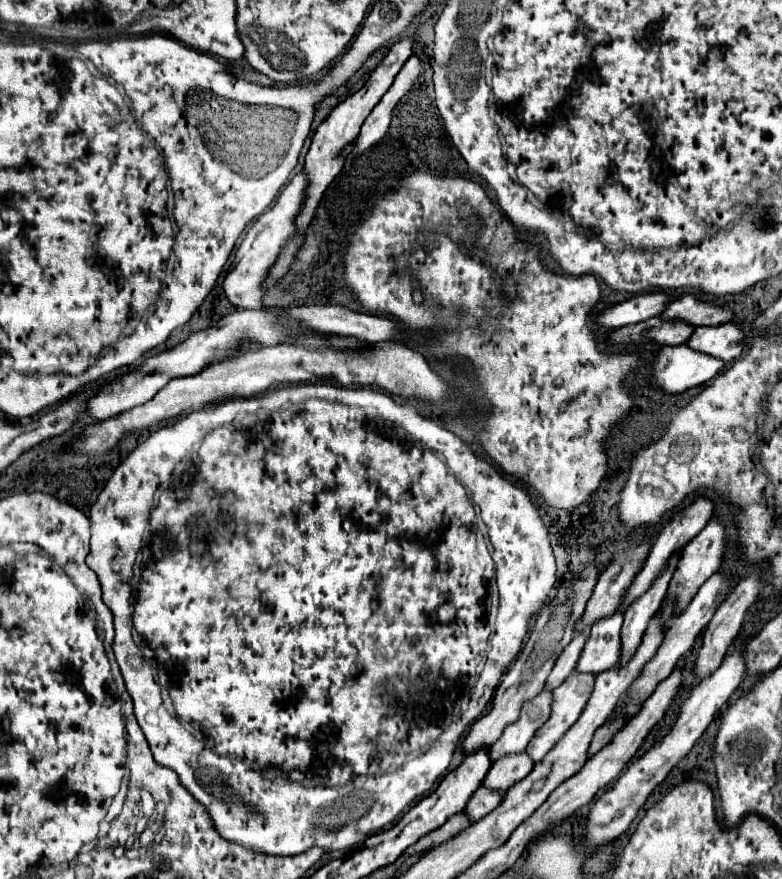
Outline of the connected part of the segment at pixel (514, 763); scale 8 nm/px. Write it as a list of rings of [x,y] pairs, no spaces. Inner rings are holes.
[[[522,751],[520,755],[504,755],[504,759],[498,759],[492,765],[482,785],[488,789],[508,789],[520,779],[524,779],[532,771],[532,767],[534,761],[526,751]]]

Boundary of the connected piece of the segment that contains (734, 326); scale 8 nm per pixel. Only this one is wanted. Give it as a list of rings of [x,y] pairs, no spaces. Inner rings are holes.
[[[730,321],[716,327],[696,327],[686,345],[730,363],[742,355],[744,337],[744,329],[736,321]]]

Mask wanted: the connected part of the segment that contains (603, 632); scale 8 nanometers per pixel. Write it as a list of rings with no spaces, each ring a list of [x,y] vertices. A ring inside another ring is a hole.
[[[620,611],[608,615],[608,619],[600,619],[600,623],[592,627],[588,643],[584,645],[584,651],[576,665],[576,671],[598,675],[614,667],[620,659],[620,627]]]

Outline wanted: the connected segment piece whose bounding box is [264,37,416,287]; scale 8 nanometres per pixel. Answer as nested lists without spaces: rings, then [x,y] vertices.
[[[402,37],[398,43],[394,43],[394,45],[390,47],[388,55],[382,59],[382,63],[372,71],[372,75],[370,75],[370,79],[366,81],[366,85],[364,85],[358,93],[354,93],[352,97],[348,97],[346,101],[342,101],[342,103],[328,115],[328,119],[316,129],[316,133],[314,133],[314,137],[312,137],[310,151],[308,151],[308,155],[306,155],[306,167],[304,167],[304,171],[306,171],[306,175],[308,175],[308,189],[306,189],[308,195],[306,195],[306,203],[304,203],[304,207],[302,207],[302,211],[300,211],[300,215],[298,215],[298,219],[296,219],[300,233],[298,233],[298,237],[294,237],[292,241],[288,241],[288,245],[284,247],[284,251],[280,253],[276,265],[270,269],[270,277],[266,279],[264,287],[268,287],[270,283],[274,283],[276,279],[280,279],[280,277],[288,271],[288,267],[290,267],[290,263],[292,263],[292,255],[296,253],[296,249],[298,249],[300,243],[302,243],[304,229],[306,229],[308,223],[312,221],[314,211],[316,211],[316,205],[318,205],[318,201],[320,201],[324,189],[332,183],[332,179],[334,179],[334,177],[340,173],[340,169],[342,169],[342,161],[344,161],[344,159],[340,159],[340,149],[344,147],[344,143],[350,143],[352,139],[358,137],[362,123],[366,121],[366,117],[370,115],[370,111],[376,107],[378,99],[390,89],[394,77],[400,73],[400,69],[402,69],[402,65],[406,63],[406,59],[412,55],[414,43],[416,43],[416,37]]]

